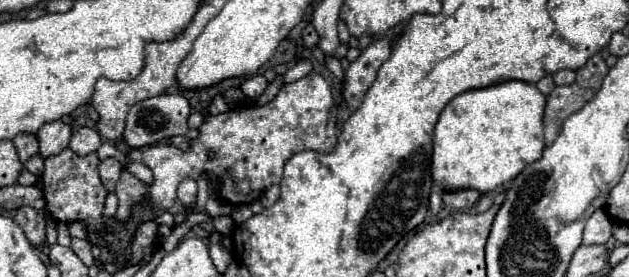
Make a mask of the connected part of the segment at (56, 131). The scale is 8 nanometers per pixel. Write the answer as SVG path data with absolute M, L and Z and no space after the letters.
M65 121L45 123L37 131L39 155L45 159L45 157L51 157L51 155L61 153L69 145L69 137L71 137L71 127Z

